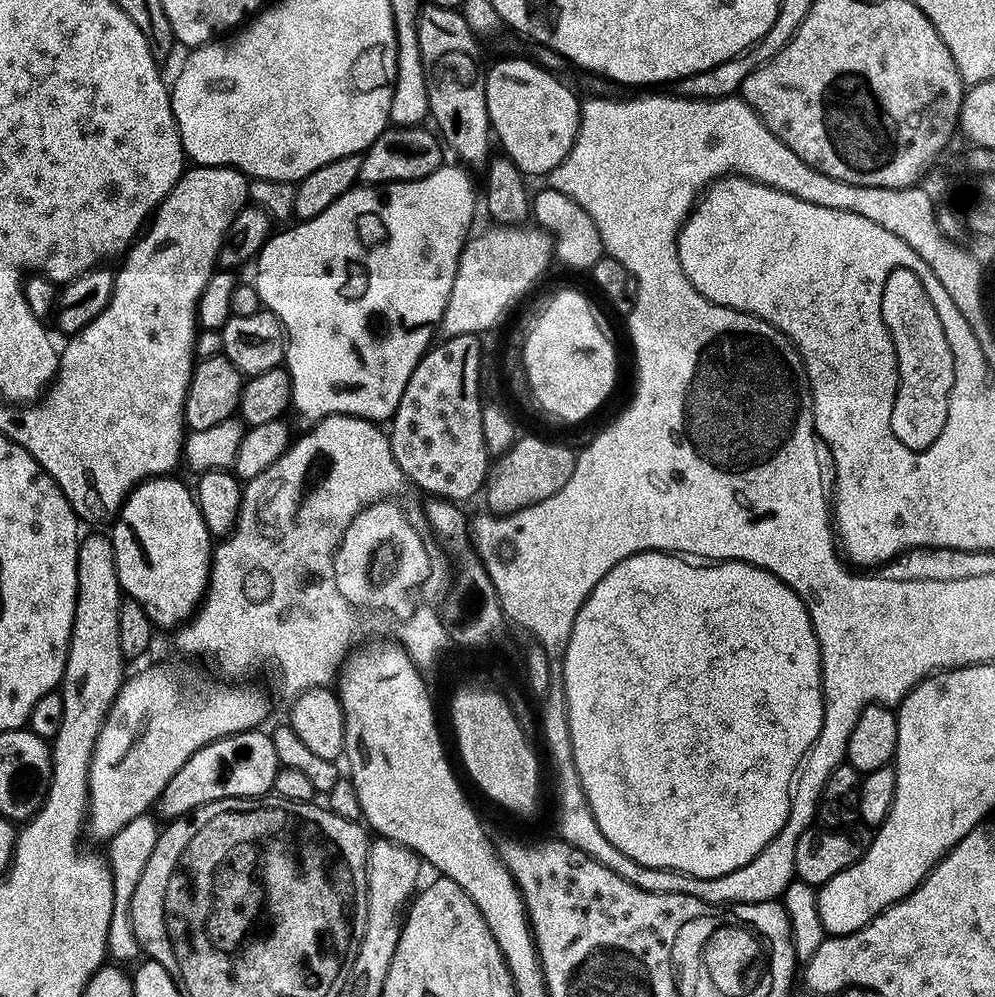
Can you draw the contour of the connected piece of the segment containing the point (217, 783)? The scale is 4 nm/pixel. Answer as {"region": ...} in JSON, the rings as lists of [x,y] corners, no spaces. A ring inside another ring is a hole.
{"region":[[[267,731],[234,733],[200,748],[177,770],[158,799],[158,809],[165,818],[184,815],[203,804],[239,796],[267,796],[272,792],[274,778],[282,767],[274,742]]]}

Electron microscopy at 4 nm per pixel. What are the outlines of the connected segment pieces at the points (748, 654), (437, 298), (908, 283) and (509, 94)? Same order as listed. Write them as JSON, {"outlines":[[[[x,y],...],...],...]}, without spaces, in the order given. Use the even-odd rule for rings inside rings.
{"outlines":[[[[627,556],[625,560],[618,562],[604,575],[602,582],[598,582],[598,586],[594,586],[594,590],[590,590],[586,602],[580,607],[574,618],[574,626],[562,661],[562,691],[566,694],[568,703],[574,766],[578,770],[582,790],[590,802],[594,822],[598,822],[598,830],[602,830],[602,834],[606,834],[606,838],[610,838],[610,842],[614,842],[614,846],[618,846],[618,850],[622,850],[622,854],[626,854],[644,868],[667,868],[669,872],[685,872],[688,876],[697,876],[699,880],[709,880],[725,876],[746,866],[774,839],[778,830],[782,830],[782,826],[786,826],[786,818],[790,814],[792,805],[792,789],[796,773],[803,764],[808,751],[814,746],[824,721],[824,683],[820,669],[820,643],[814,634],[814,626],[810,622],[810,614],[806,610],[802,598],[798,594],[794,594],[791,588],[784,587],[784,584],[776,584],[776,580],[772,580],[772,576],[764,576],[764,572],[756,572],[756,568],[744,568],[744,564],[732,564],[732,568],[728,568],[728,572],[724,572],[724,576],[716,576],[716,580],[708,580],[708,572],[704,572],[704,580],[700,580],[700,572],[696,572],[696,568],[692,568],[692,572],[684,572],[684,576],[688,576],[688,580],[684,580],[684,576],[680,576],[680,580],[656,580],[656,564],[664,564],[664,560],[656,560],[656,556]],[[712,820],[720,820],[720,845],[717,846],[716,852],[712,852]]],[[[445,162],[441,164],[438,170],[434,170],[430,174],[426,174],[426,178],[421,180],[407,180],[406,182],[394,182],[393,184],[382,184],[379,186],[354,186],[348,192],[343,192],[341,196],[334,202],[330,202],[330,206],[326,206],[326,210],[322,210],[322,214],[318,214],[309,220],[301,220],[293,223],[293,228],[288,228],[285,232],[277,231],[275,234],[268,237],[268,241],[261,248],[259,256],[255,257],[254,265],[256,264],[256,292],[260,295],[260,300],[267,311],[272,312],[279,320],[280,325],[284,327],[284,335],[286,337],[286,369],[288,378],[291,381],[291,407],[297,408],[300,411],[300,416],[304,420],[312,420],[311,422],[319,422],[326,416],[357,416],[363,420],[373,422],[391,421],[393,414],[396,412],[398,402],[402,398],[402,390],[406,390],[406,382],[410,382],[410,374],[414,374],[414,366],[418,366],[418,362],[424,357],[430,345],[434,340],[434,333],[437,331],[437,324],[443,316],[443,311],[446,310],[446,304],[450,302],[450,290],[454,290],[454,274],[458,270],[458,262],[460,255],[464,249],[464,245],[470,239],[470,233],[473,231],[472,219],[476,216],[476,204],[478,208],[478,184],[472,181],[472,176],[467,167],[461,166],[456,162]]],[[[893,265],[887,275],[882,295],[882,318],[886,330],[893,340],[897,352],[898,374],[900,384],[897,386],[897,397],[894,398],[893,430],[900,432],[900,440],[908,440],[908,444],[928,444],[932,436],[938,438],[947,414],[944,396],[948,396],[948,384],[952,384],[952,360],[948,360],[948,344],[944,344],[944,333],[940,330],[940,320],[936,320],[936,312],[932,312],[932,302],[926,288],[919,281],[919,273],[907,265]]],[[[508,56],[484,73],[486,110],[503,155],[518,166],[525,177],[547,177],[570,154],[580,129],[581,97],[576,97],[555,71],[541,67],[535,59]]]]}

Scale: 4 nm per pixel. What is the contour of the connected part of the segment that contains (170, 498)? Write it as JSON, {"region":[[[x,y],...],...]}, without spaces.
{"region":[[[165,474],[136,485],[124,499],[124,505],[111,525],[112,532],[110,531],[118,582],[123,595],[138,602],[138,606],[146,610],[157,629],[176,630],[192,619],[200,601],[204,599],[204,593],[208,591],[208,575],[212,569],[214,537],[198,510],[193,489],[189,485],[187,488],[176,478],[175,475]]]}

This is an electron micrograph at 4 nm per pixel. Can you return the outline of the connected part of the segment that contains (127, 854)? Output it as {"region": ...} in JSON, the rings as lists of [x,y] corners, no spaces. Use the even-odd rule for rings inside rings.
{"region":[[[145,814],[131,820],[115,834],[107,843],[106,859],[112,874],[112,888],[115,891],[114,906],[111,912],[110,930],[108,931],[108,953],[113,961],[127,964],[126,962],[139,957],[140,944],[134,938],[132,922],[129,918],[129,902],[132,901],[133,892],[137,889],[142,872],[151,865],[150,855],[156,844],[159,834],[159,825]]]}

